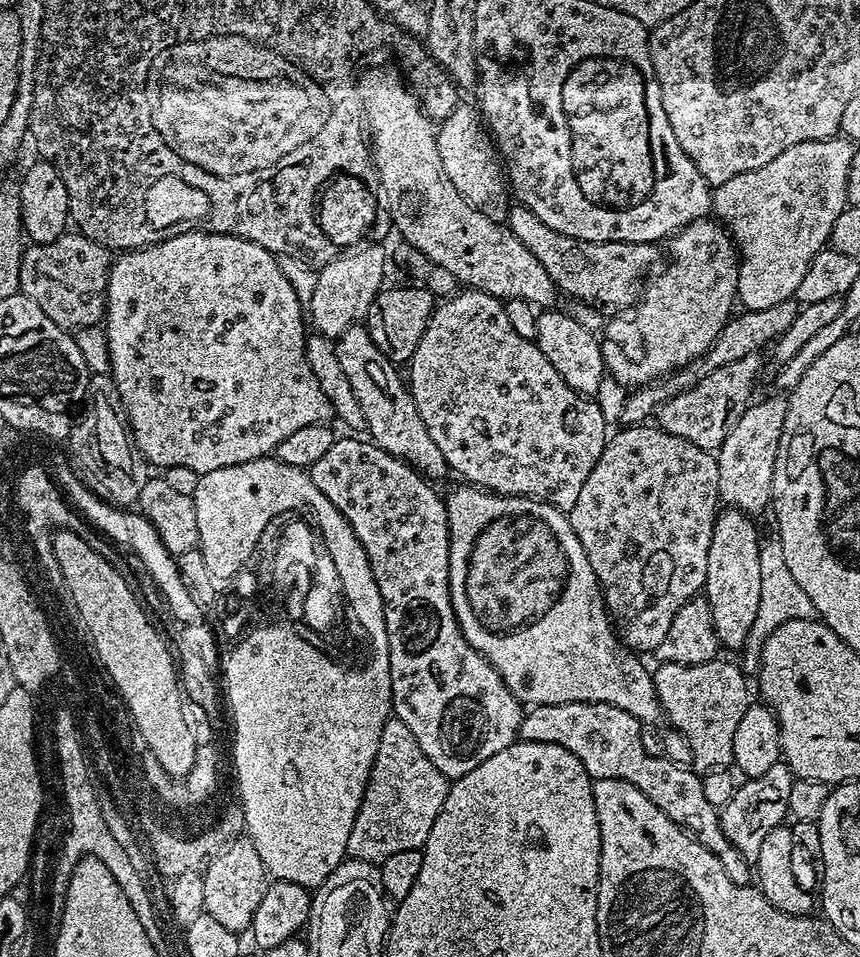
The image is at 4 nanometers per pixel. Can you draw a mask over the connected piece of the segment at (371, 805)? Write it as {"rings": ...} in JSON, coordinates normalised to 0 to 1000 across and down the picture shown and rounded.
{"rings":[[[453,750],[444,759],[444,767],[440,771],[440,786],[435,788],[435,798],[428,810],[423,833],[416,842],[412,861],[407,867],[403,893],[412,899],[424,899],[441,905],[453,892],[464,890],[478,891],[479,886],[487,887],[500,871],[500,863],[505,863],[505,855],[514,846],[514,838],[519,838],[522,812],[515,811],[491,788],[491,780],[486,780],[486,771],[477,767],[472,754]]]}

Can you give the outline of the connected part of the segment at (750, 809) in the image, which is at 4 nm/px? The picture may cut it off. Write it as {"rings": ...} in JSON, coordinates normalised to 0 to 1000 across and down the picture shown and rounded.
{"rings":[[[901,798],[881,813],[866,814],[865,820],[862,818],[849,836],[836,845],[837,866],[842,868],[847,881],[853,884],[853,888],[858,888],[865,899],[877,901],[881,897],[881,887],[886,885],[891,871],[913,860],[912,855],[917,852],[916,835],[922,816],[923,812],[915,798]]]}

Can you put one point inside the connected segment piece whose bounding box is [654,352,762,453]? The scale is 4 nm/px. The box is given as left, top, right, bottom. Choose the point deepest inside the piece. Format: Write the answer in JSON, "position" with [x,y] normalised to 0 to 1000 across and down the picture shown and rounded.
{"position":[819,432]}

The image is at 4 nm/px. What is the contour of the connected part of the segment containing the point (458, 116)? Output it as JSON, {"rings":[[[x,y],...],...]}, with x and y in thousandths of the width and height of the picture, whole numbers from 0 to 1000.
{"rings":[[[534,108],[510,131],[507,147],[514,162],[515,176],[537,204],[571,230],[587,231],[594,218],[593,199],[585,166],[557,116]]]}

